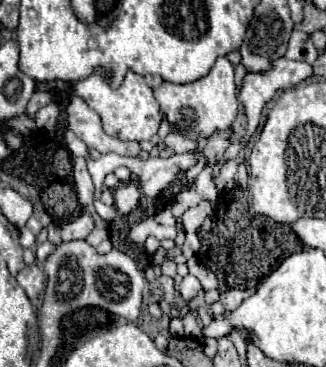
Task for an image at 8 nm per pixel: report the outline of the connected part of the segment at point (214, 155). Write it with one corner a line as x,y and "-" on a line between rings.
232,128
218,130
218,132
214,132
212,136
206,138
202,152
204,152
208,164
212,164
212,162
216,162
216,160
222,158
224,150
230,146
230,140
232,140

